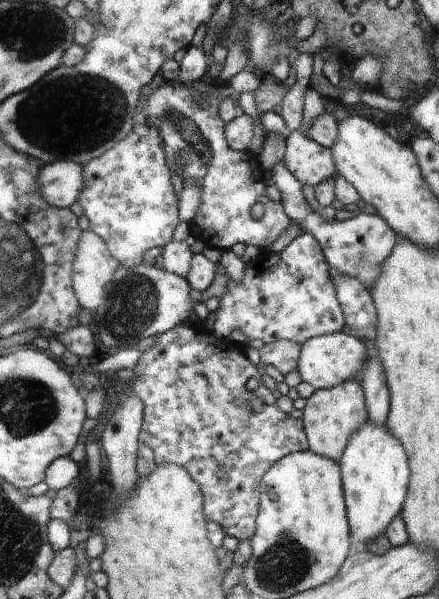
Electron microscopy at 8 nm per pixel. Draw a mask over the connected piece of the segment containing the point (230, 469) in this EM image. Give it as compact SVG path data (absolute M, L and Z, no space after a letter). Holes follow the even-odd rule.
M183 322L174 329L153 337L154 344L141 354L135 378L130 389L141 398L145 418L138 438L154 452L156 464L176 464L185 468L205 496L205 517L216 522L226 535L237 540L251 540L257 532L260 486L263 474L287 454L303 452L309 448L305 423L285 416L277 406L271 390L265 386L251 352L230 337L217 338L204 329L200 322L194 325ZM247 380L255 380L259 386L254 392L247 390ZM259 398L264 402L259 412L251 412L249 402Z

